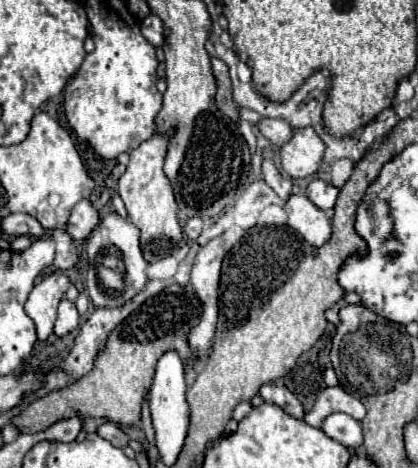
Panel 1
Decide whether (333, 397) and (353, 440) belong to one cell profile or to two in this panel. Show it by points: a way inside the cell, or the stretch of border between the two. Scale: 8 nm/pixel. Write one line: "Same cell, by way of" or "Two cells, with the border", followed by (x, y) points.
Two cells, with the border (321, 428), (324, 420), (330, 414), (335, 413), (348, 414), (354, 420), (361, 421)

